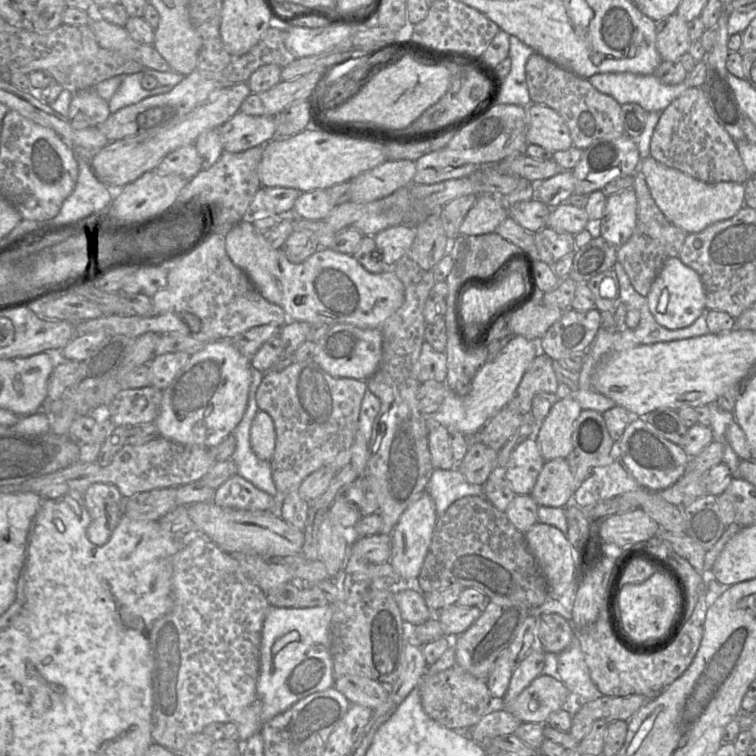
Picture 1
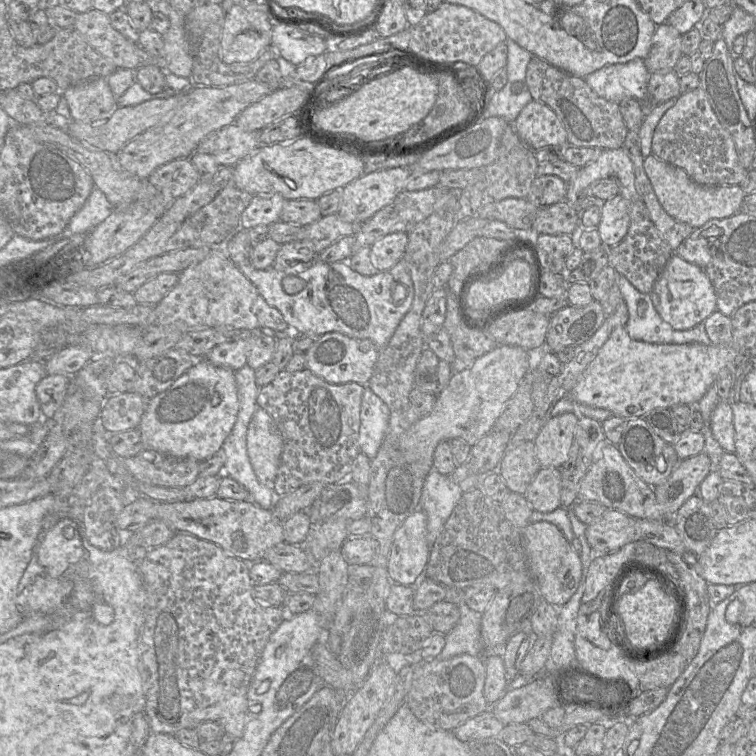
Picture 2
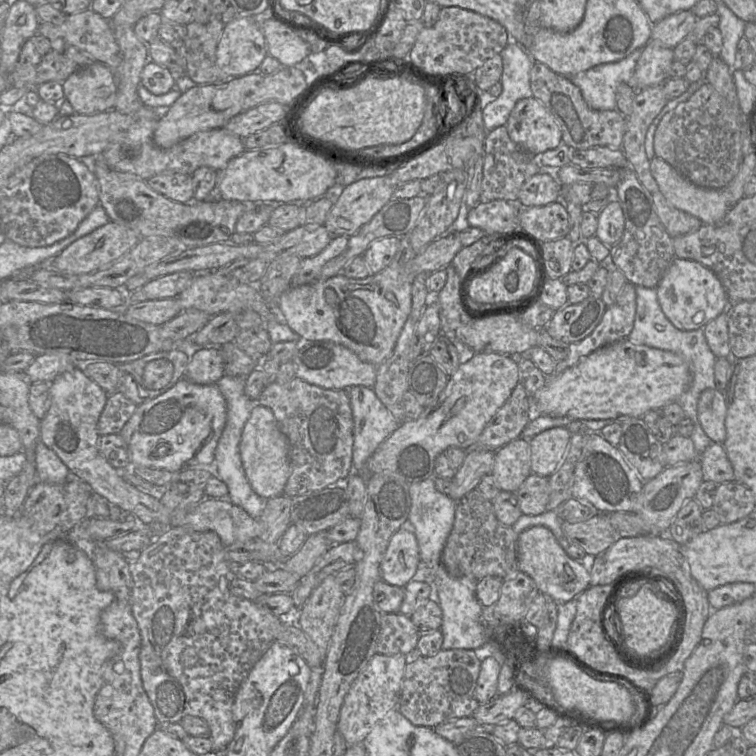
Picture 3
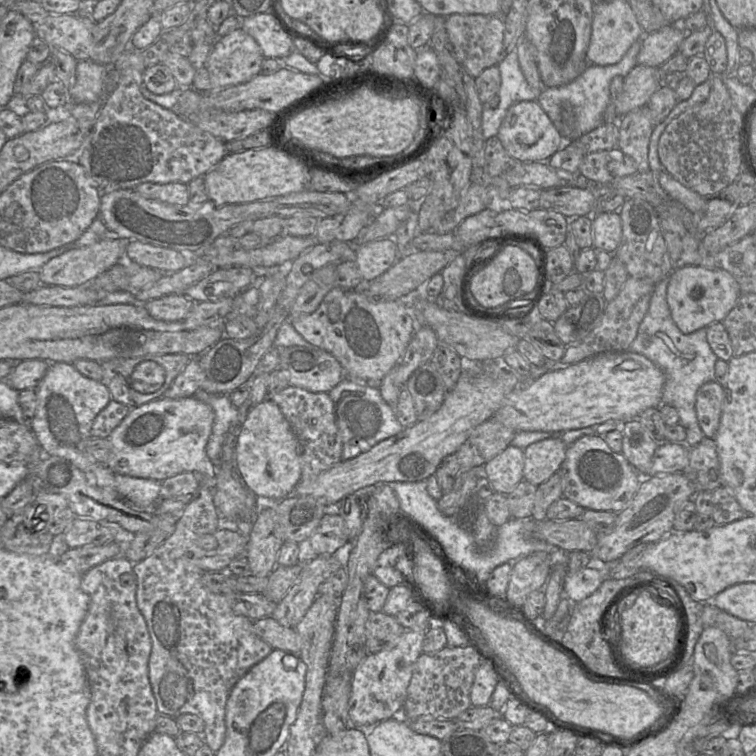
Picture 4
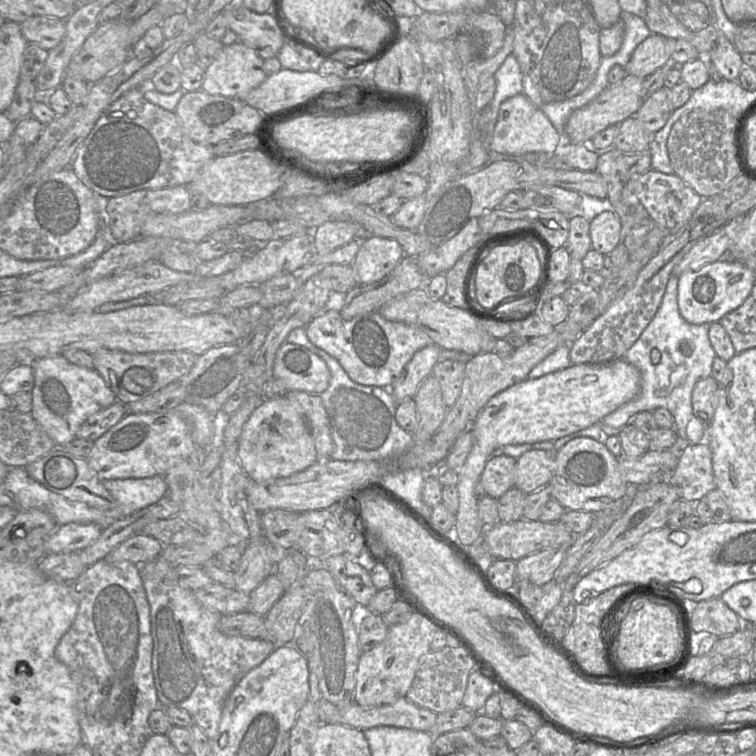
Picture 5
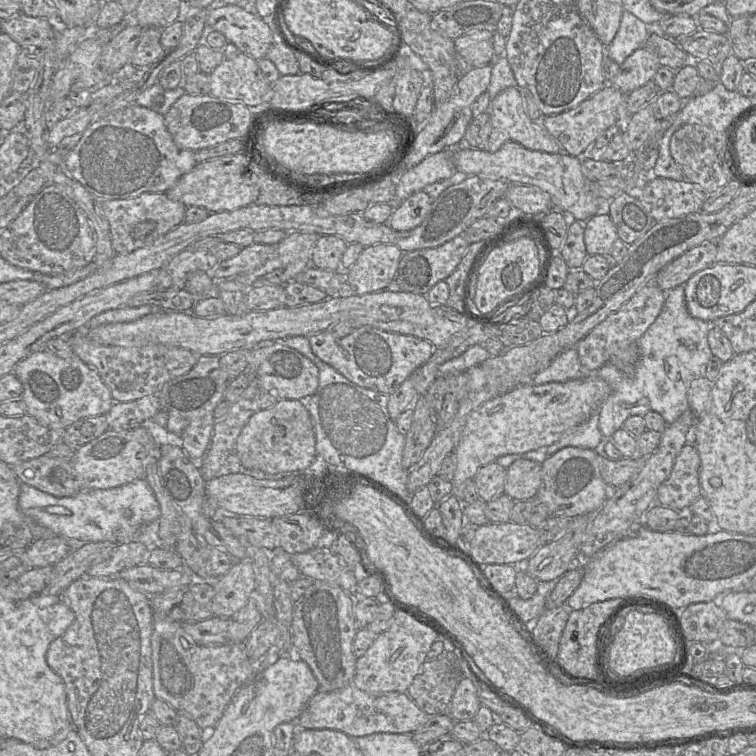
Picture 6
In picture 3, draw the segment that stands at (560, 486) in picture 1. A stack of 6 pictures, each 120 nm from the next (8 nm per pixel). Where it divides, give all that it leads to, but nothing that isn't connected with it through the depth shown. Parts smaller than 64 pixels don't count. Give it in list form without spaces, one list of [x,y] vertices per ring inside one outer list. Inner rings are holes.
[[[531,473],[515,492],[522,514],[536,516],[544,513],[549,493],[549,479]]]

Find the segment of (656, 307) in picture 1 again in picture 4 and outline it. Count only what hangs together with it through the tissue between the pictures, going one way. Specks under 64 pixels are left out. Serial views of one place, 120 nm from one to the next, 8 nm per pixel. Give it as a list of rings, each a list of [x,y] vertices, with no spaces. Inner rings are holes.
[[[685,265],[670,275],[667,302],[677,327],[683,334],[690,334],[712,323],[723,322],[741,294],[739,283],[728,271]]]

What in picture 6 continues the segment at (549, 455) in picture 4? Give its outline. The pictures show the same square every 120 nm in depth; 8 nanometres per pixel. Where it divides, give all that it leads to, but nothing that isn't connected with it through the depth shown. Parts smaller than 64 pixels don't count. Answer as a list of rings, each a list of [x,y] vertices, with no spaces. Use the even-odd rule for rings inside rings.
[[[520,458],[507,468],[504,493],[514,501],[534,498],[541,484],[542,464]]]

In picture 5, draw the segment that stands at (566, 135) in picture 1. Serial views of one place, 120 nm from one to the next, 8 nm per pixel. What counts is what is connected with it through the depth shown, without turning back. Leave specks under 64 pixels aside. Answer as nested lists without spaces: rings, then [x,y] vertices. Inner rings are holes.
[[[520,93],[508,98],[500,105],[489,151],[503,156],[523,156],[528,153],[553,154],[560,140],[561,136],[543,110],[534,106],[523,93]]]

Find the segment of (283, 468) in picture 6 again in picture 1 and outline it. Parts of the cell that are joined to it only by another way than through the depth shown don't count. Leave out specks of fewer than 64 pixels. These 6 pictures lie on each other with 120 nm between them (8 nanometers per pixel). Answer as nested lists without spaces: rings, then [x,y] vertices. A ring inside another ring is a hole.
[[[260,409],[251,424],[250,444],[259,459],[271,461],[276,445],[276,430],[271,416]]]

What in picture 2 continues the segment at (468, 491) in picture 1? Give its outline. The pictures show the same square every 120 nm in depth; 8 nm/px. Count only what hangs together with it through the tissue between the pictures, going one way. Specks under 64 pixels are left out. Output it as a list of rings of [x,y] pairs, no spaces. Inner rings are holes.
[[[432,470],[424,480],[419,508],[427,515],[426,539],[429,548],[443,530],[463,491],[447,475]]]

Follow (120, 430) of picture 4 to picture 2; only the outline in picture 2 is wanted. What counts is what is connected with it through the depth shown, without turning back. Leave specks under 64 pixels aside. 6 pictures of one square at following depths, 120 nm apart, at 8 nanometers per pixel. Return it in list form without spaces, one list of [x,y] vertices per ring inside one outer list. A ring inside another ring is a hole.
[[[196,358],[195,363],[169,388],[148,400],[138,426],[144,450],[151,450],[176,458],[191,458],[198,462],[214,455],[231,432],[239,410],[234,372],[229,368],[216,366],[204,358]]]

